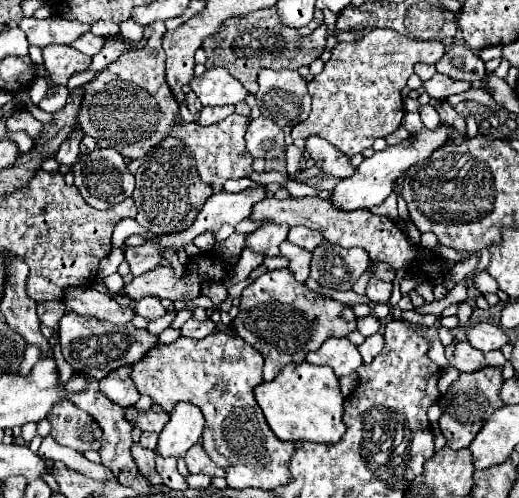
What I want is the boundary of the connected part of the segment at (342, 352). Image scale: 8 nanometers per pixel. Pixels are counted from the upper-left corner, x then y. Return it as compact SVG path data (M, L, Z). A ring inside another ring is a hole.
M337 337L327 339L317 351L309 353L307 361L331 367L337 377L355 373L363 365L357 347L349 339L337 339Z

